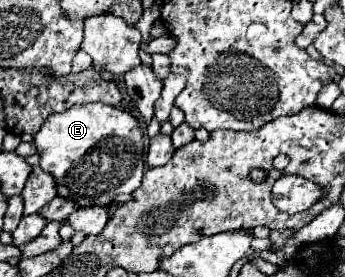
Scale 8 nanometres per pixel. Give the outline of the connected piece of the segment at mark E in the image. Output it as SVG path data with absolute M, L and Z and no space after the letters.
M77 104L61 114L49 116L39 134L33 138L37 154L41 156L41 168L49 172L57 182L57 192L77 206L107 206L115 196L123 192L135 192L141 186L145 172L145 148L143 148L143 130L139 122L125 110L107 104Z

